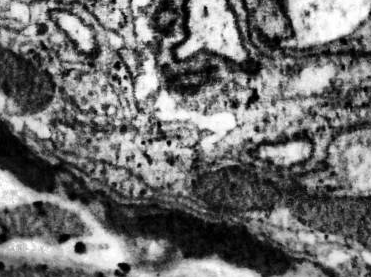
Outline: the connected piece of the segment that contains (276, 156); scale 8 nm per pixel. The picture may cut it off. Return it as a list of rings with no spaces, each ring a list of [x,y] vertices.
[[[302,135],[302,137],[292,137],[286,141],[278,143],[260,143],[258,149],[250,151],[252,157],[268,161],[280,169],[290,169],[292,165],[302,165],[312,157],[314,143]]]

